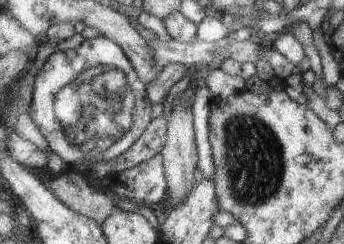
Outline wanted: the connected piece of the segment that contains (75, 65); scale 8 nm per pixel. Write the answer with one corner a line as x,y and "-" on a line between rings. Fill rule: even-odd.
104,35
85,39
77,48
58,50
49,57
33,83
31,118
49,141
49,149
69,166
70,172
82,159
89,163
107,162
124,155
149,128
152,101
138,74
122,46

